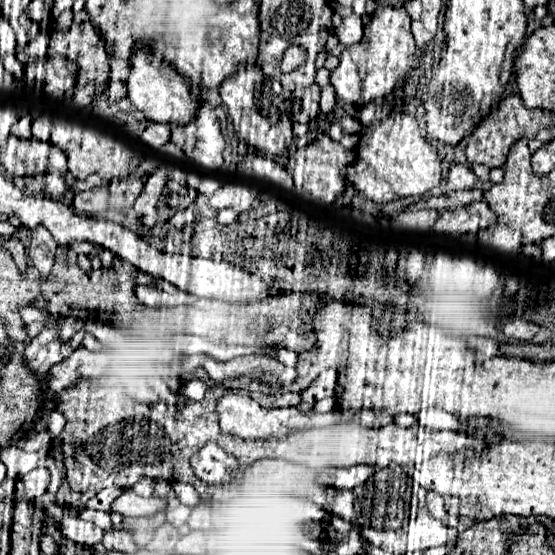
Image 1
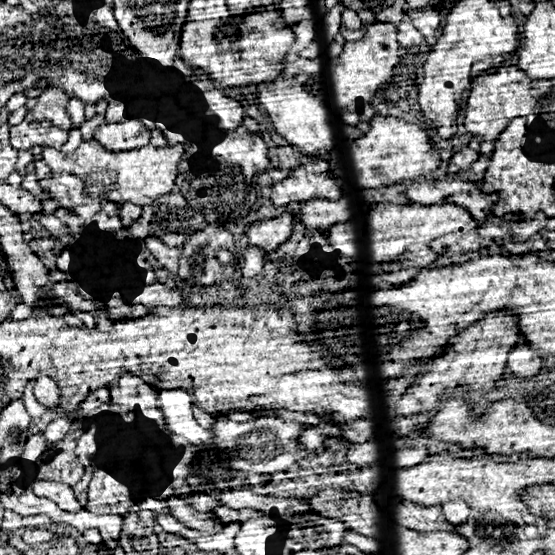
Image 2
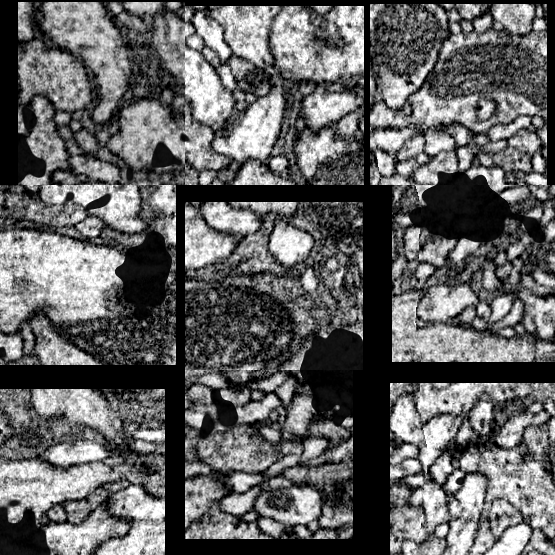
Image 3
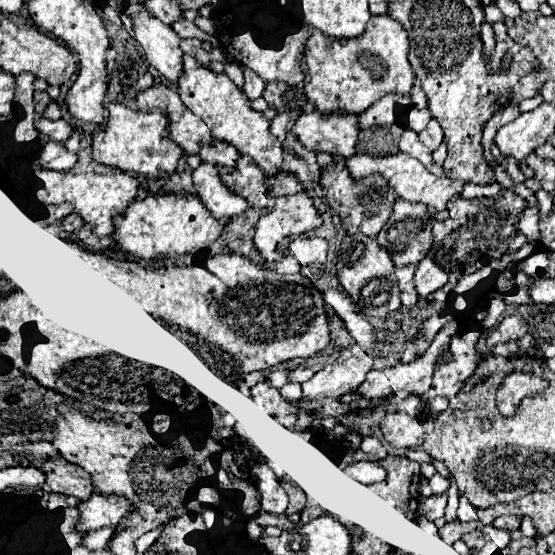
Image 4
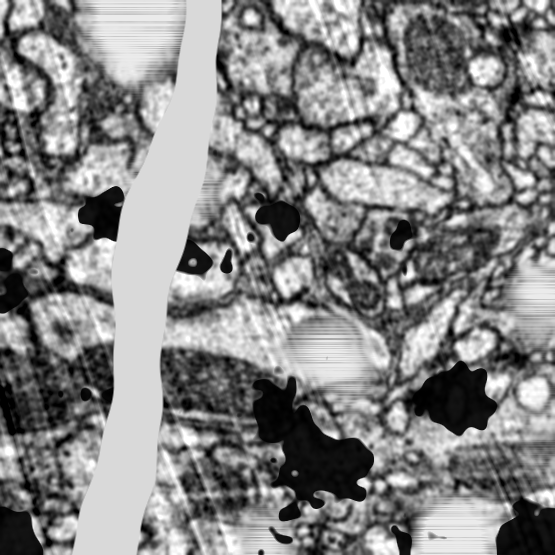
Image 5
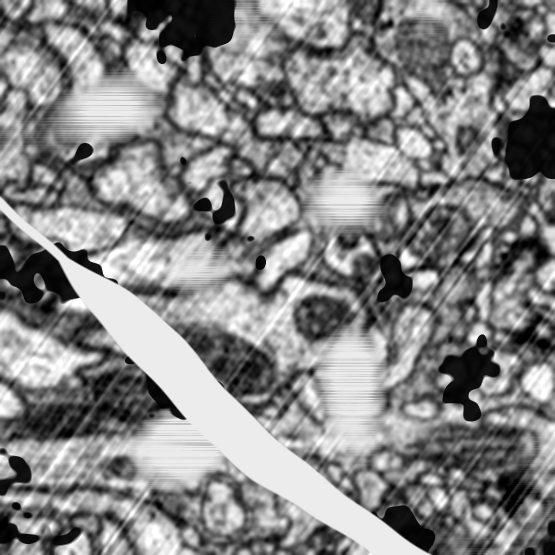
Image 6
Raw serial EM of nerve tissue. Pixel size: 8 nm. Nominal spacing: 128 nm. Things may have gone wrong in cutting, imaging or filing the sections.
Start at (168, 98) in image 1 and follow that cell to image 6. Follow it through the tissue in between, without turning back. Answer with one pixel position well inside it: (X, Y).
(288, 123)

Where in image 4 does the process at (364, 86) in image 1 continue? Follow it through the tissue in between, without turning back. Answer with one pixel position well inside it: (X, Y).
(204, 96)

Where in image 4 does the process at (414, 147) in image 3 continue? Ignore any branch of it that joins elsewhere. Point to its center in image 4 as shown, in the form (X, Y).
(432, 136)

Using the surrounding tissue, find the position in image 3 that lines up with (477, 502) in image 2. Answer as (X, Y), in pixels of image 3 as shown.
(38, 499)

